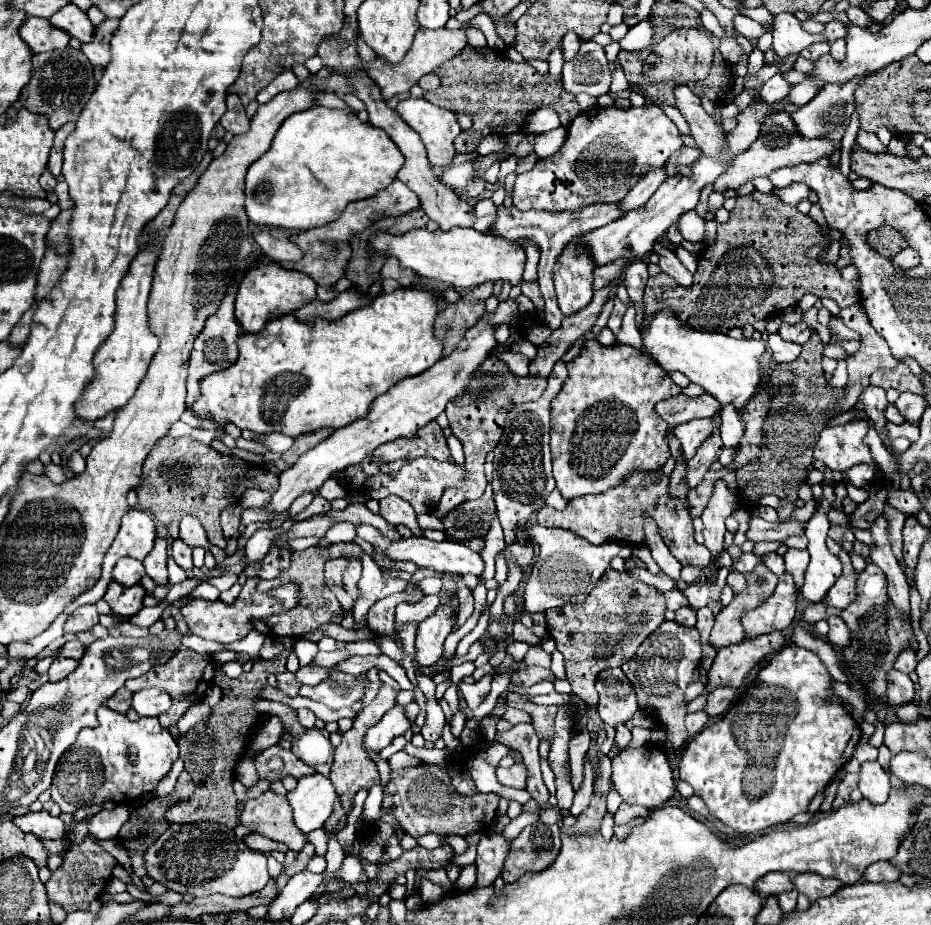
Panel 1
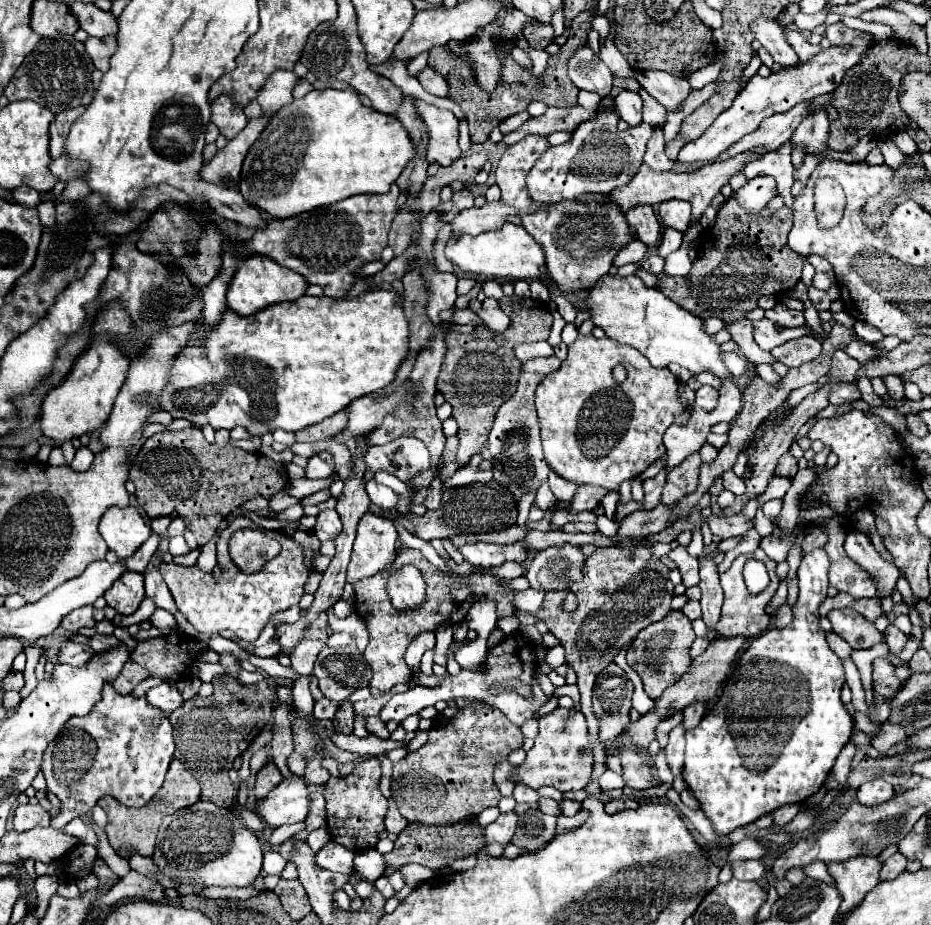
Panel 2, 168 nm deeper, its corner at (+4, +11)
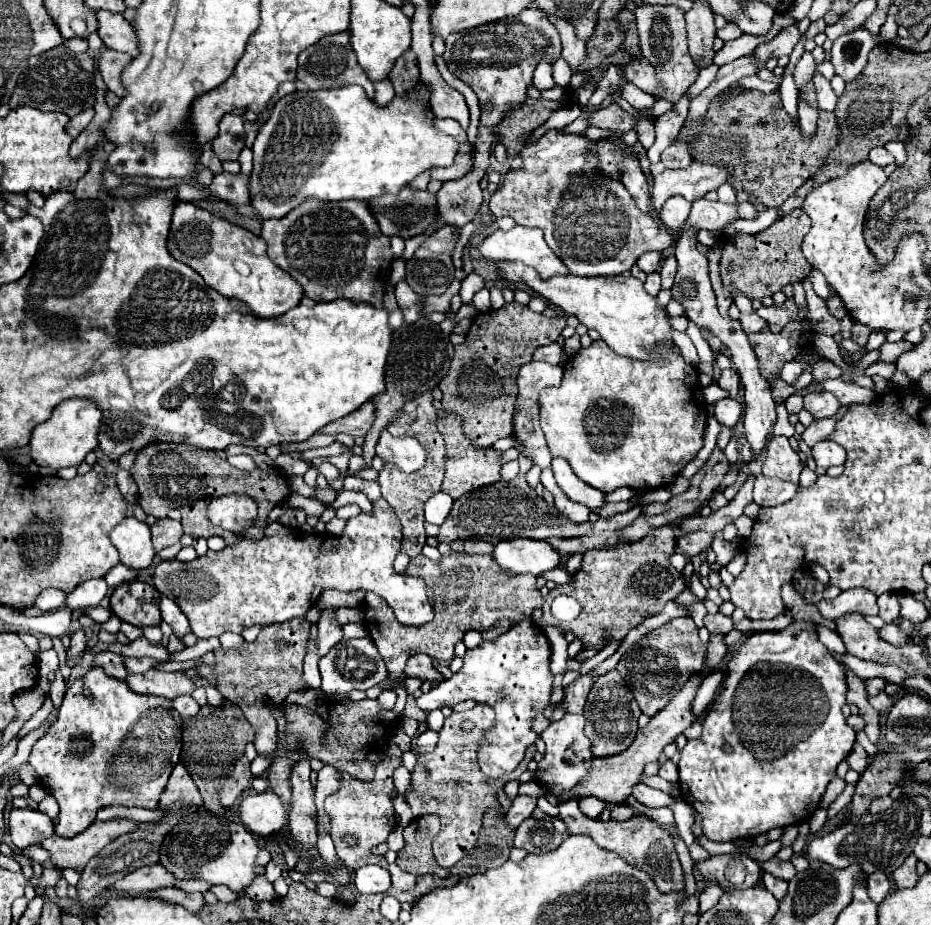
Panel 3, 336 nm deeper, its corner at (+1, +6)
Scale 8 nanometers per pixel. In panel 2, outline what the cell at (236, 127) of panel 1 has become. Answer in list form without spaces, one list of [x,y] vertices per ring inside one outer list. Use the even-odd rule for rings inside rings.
[[[223,95],[211,103],[211,123],[215,123],[219,127],[219,133],[227,141],[231,141],[239,131],[243,131],[243,127],[247,125],[247,117],[237,103]]]

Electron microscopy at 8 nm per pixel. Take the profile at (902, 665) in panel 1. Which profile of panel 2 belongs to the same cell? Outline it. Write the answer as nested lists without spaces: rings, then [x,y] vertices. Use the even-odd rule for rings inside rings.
[[[889,625],[889,627],[885,629],[885,639],[887,639],[889,651],[891,651],[893,655],[899,655],[909,637],[907,637],[903,631],[899,631],[895,625]]]

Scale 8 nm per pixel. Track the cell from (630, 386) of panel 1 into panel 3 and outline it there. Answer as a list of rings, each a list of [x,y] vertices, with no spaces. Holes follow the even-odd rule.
[[[598,340],[568,358],[560,386],[550,386],[540,394],[540,426],[552,456],[566,458],[580,480],[606,494],[628,484],[640,484],[628,486],[632,490],[670,486],[702,448],[706,418],[698,370],[682,360],[680,350],[668,350],[664,362],[640,362],[618,356],[606,342]]]

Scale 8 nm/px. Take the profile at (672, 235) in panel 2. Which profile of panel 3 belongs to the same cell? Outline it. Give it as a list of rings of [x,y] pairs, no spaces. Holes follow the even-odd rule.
[[[670,254],[670,256],[666,256],[666,258],[664,258],[664,262],[662,262],[662,266],[660,266],[662,288],[672,288],[672,284],[674,284],[674,276],[676,276],[676,268],[678,268],[676,258],[674,258],[672,254]]]

